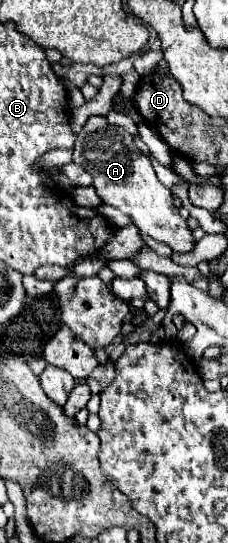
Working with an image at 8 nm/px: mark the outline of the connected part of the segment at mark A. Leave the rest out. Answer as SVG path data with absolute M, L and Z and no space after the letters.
M92 115L74 145L74 163L92 171L92 187L98 191L102 201L128 213L142 235L162 241L180 253L194 249L192 233L174 207L170 189L158 181L150 159L136 147L134 137L126 129L110 125L102 115Z

